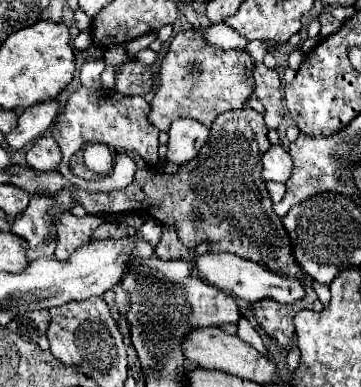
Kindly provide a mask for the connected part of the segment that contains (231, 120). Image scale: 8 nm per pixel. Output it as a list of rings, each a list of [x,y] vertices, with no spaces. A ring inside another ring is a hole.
[[[250,106],[230,110],[212,122],[208,142],[200,148],[198,156],[182,164],[176,174],[152,170],[150,164],[134,154],[136,174],[130,186],[114,192],[86,192],[70,186],[72,198],[82,204],[88,214],[148,214],[160,224],[174,226],[178,240],[186,248],[210,242],[210,252],[232,252],[264,268],[274,268],[274,272],[286,272],[286,276],[306,276],[298,264],[294,264],[290,240],[286,240],[286,230],[274,212],[260,174],[260,156],[270,148],[266,134],[268,128],[262,114]],[[194,208],[202,212],[202,220],[194,220]]]

